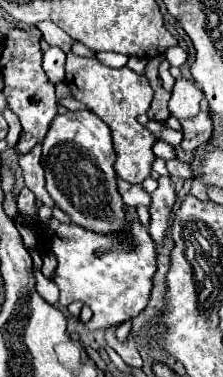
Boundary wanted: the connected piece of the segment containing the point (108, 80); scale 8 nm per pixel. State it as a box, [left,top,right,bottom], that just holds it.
[66,53,156,183]

